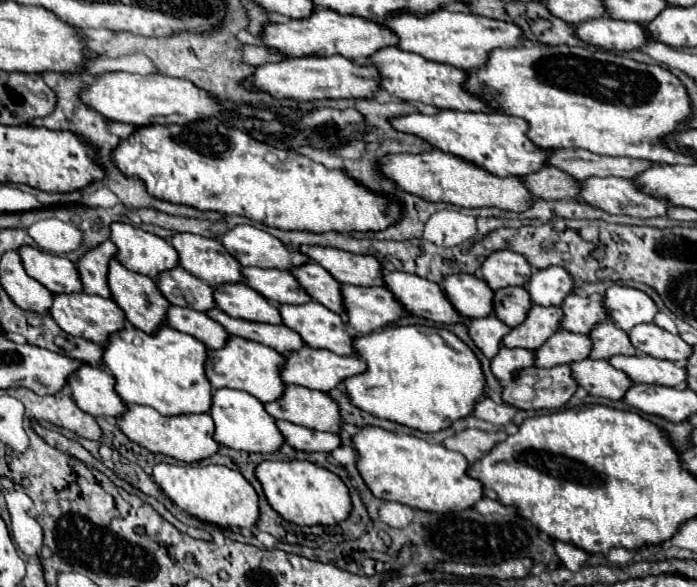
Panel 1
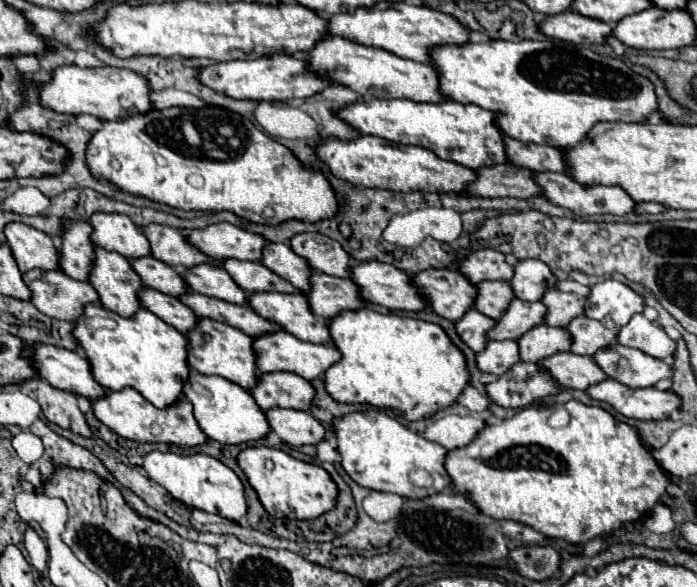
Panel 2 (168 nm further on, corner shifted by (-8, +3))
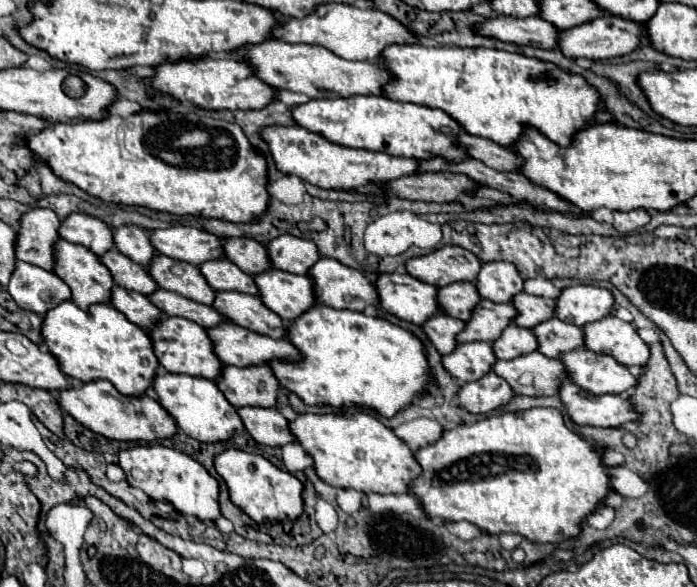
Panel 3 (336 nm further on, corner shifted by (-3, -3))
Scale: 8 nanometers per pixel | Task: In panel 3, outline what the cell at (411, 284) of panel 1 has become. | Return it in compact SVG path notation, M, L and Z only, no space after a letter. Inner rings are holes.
M321 258L311 270L309 276L315 280L315 292L317 300L325 306L331 308L347 308L347 310L357 310L363 312L369 306L379 306L379 292L375 286L375 280L367 278L361 270L343 266L341 262L335 262L333 258Z

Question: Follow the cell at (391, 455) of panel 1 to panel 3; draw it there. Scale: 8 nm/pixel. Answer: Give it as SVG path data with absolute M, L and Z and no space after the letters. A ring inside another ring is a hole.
M347 412L347 414L301 414L295 422L291 422L291 432L297 436L297 442L313 456L315 470L323 478L323 482L337 488L353 488L363 494L407 494L415 482L423 474L423 468L417 464L415 452L395 436L391 428L381 424L377 418L365 412Z

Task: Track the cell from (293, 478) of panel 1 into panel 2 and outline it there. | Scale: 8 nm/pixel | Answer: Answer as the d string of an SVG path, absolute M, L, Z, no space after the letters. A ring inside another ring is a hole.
M266 446L244 448L236 456L236 460L242 472L246 474L250 486L260 496L260 504L264 504L264 510L276 518L312 520L336 506L338 488L332 482L330 474L316 464L296 460L278 448Z

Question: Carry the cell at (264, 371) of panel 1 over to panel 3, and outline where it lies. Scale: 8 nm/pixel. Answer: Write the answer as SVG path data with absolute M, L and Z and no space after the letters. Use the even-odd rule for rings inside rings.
M165 318L159 322L155 330L149 330L149 336L155 346L155 354L159 358L159 364L173 374L189 374L199 376L207 380L219 380L223 372L223 362L215 354L215 344L209 338L207 330L199 326L197 322L191 322L187 318Z

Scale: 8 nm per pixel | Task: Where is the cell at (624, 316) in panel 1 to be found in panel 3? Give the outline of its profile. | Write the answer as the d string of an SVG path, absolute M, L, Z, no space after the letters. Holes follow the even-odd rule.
M569 286L557 298L555 316L575 326L585 326L613 314L615 296L607 288Z

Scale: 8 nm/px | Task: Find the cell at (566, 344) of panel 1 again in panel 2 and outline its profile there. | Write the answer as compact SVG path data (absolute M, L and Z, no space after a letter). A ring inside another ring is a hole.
M546 324L530 328L518 340L518 352L522 362L538 362L546 356L552 356L568 348L570 348L568 332L564 328L552 328Z

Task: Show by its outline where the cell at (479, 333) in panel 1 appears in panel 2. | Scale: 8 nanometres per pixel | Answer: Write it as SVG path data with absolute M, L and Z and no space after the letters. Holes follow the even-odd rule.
M472 308L460 320L456 320L456 332L468 348L472 348L474 352L482 352L486 346L486 332L494 324L496 322L492 318L480 314Z

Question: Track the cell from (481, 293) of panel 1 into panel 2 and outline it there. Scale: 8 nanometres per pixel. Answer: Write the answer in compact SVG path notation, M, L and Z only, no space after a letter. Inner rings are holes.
M428 268L414 274L412 282L420 288L432 312L442 318L456 322L474 306L476 286L456 270Z

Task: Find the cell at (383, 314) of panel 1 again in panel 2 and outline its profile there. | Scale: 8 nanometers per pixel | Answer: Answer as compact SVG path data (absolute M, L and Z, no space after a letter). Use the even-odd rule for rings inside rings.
M322 272L310 274L310 290L298 290L306 296L308 306L316 318L332 318L344 310L356 310L364 306L360 290L352 284L350 278L336 278Z

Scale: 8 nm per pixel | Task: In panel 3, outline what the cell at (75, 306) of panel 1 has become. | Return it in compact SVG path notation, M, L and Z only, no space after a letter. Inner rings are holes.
M19 260L7 292L13 296L19 308L41 316L61 302L71 300L71 288L59 276Z

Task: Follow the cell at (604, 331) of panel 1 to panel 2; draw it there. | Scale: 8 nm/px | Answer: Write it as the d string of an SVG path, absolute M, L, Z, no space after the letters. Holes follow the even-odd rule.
M576 316L568 322L566 332L570 334L570 352L592 356L596 350L610 346L616 340L616 332L604 328L598 320Z

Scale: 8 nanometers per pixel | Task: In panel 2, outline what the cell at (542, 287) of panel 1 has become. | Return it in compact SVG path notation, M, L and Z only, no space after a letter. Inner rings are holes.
M518 260L514 266L514 276L508 282L514 296L526 302L536 302L548 288L554 288L554 274L540 260Z

